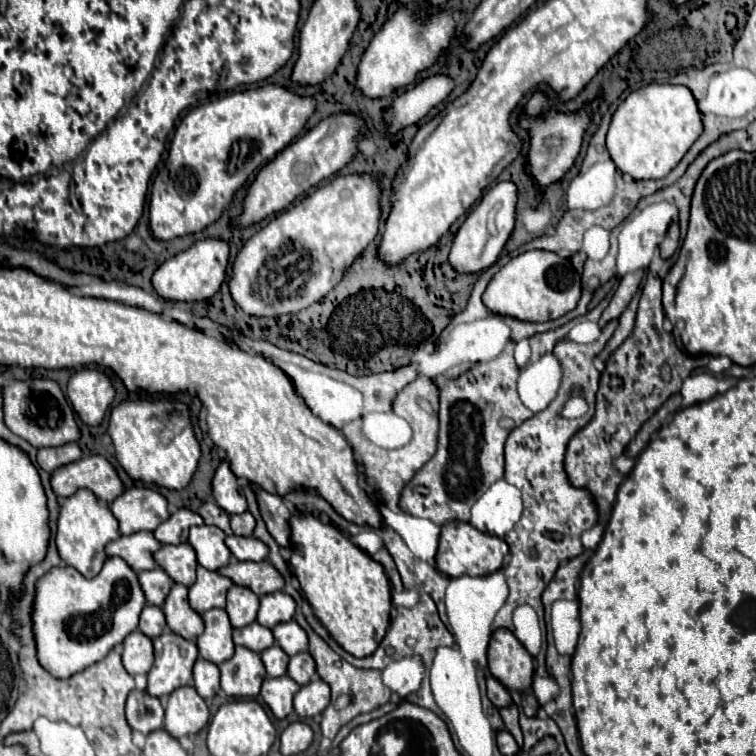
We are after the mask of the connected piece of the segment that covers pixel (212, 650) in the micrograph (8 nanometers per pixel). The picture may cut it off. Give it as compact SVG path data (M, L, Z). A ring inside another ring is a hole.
M212 609L202 613L202 619L206 629L196 639L198 651L204 659L220 665L222 661L228 661L234 655L232 625L230 625L228 613L224 609Z

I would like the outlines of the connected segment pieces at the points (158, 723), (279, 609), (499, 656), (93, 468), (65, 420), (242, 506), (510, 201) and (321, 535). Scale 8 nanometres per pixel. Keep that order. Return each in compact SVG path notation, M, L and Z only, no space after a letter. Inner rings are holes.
M134 689L126 699L126 719L134 731L140 731L146 735L162 727L164 707L160 699L148 695L146 691Z
M276 591L270 595L264 595L260 599L260 611L258 611L258 623L272 629L278 623L284 621L292 621L294 619L294 611L296 611L296 601L284 593L284 591Z
M508 629L492 633L488 645L488 669L510 691L524 693L532 687L534 659Z
M90 455L56 469L52 473L52 489L58 499L74 495L78 489L90 489L100 501L110 505L124 493L124 483L106 457Z
M48 379L14 381L10 387L4 387L4 421L12 433L26 439L36 449L62 447L64 443L80 439L80 429L74 421L74 409L66 401L58 383Z
M226 459L216 469L216 475L212 481L212 495L214 495L214 501L230 515L244 513L248 509L242 487L238 485L236 475L232 473L230 463Z
M500 181L494 187L490 187L484 193L484 197L480 199L480 203L470 211L470 215L466 217L466 221L458 229L454 243L452 243L452 249L450 249L450 265L456 273L460 273L460 275L476 273L476 271L484 271L490 265L494 265L504 243L508 241L508 237L514 229L516 193L518 193L518 189L514 183ZM494 207L500 207L500 209L494 209Z
M316 515L292 517L290 527L292 527L290 565L294 567L300 587L304 589L306 599L310 607L314 609L314 615L330 631L330 635L338 641L338 645L344 647L348 653L352 653L354 657L372 655L388 631L390 611L392 611L390 581L384 575L384 567L376 563L372 557L368 557L364 551L354 547L350 539L344 537L336 527L324 525Z

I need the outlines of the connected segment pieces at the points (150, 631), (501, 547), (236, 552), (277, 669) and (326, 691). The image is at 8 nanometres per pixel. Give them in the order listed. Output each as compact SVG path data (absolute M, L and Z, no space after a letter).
M146 605L140 613L140 629L142 633L146 633L150 639L156 639L162 629L166 627L166 619L164 619L164 611L160 607L152 607Z
M450 521L442 525L440 533L440 545L436 555L436 567L448 575L448 577L460 577L460 575L488 575L498 571L504 565L504 559L508 555L508 545L504 539L486 535L464 521Z
M230 535L226 537L226 545L232 551L232 555L240 561L264 561L268 557L268 545L252 535L250 537Z
M272 645L268 647L266 651L262 651L262 661L266 665L266 671L268 671L268 677L282 677L286 675L286 669L288 669L288 655L282 651L280 645Z
M322 679L310 681L294 695L294 711L300 717L314 717L330 703L330 687Z

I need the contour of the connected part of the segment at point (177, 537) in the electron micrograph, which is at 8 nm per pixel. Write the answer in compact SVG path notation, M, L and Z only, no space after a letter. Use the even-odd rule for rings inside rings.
M178 509L168 521L160 523L154 529L154 537L160 543L170 543L170 545L178 545L178 543L186 543L188 541L188 531L192 525L204 525L204 519L190 511L190 509Z

